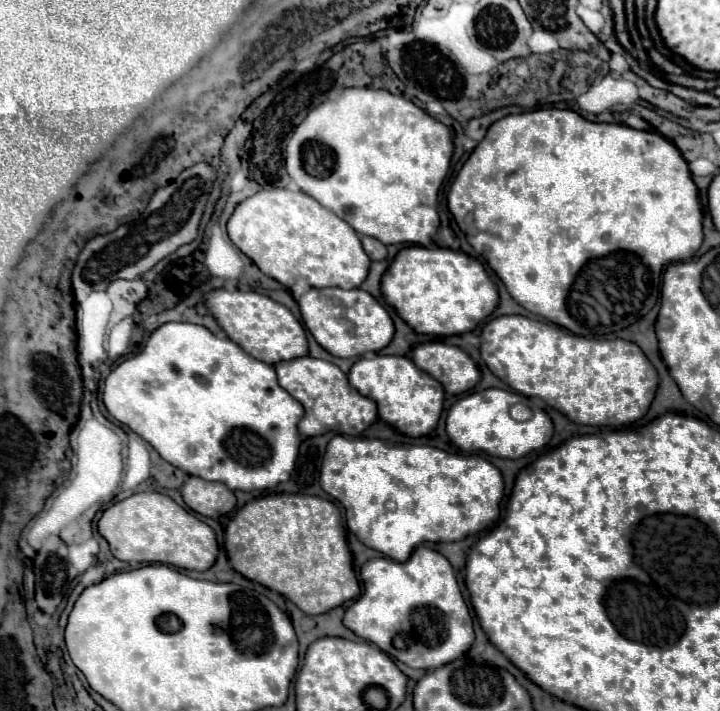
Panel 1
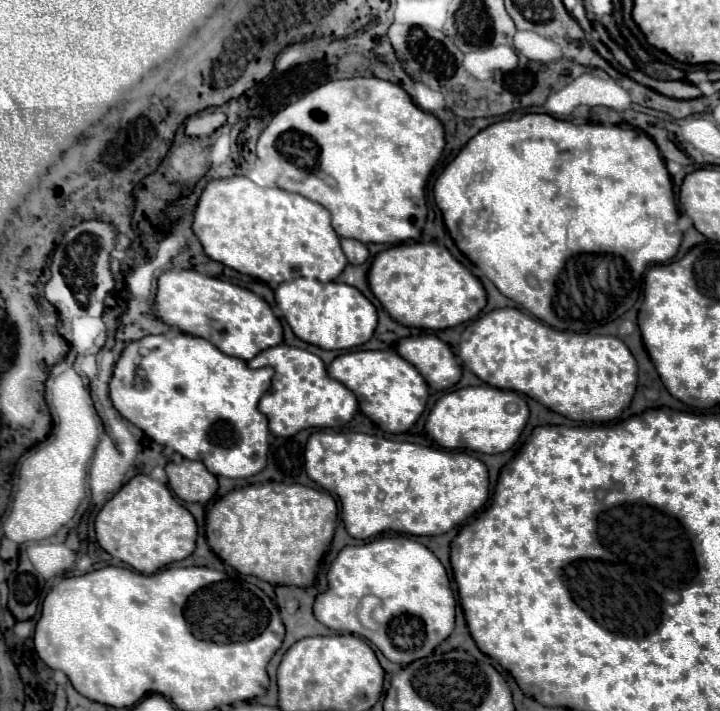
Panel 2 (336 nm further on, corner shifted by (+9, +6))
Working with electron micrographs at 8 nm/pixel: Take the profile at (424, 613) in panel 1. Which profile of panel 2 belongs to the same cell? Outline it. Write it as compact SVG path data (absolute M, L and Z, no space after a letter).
M388 534L368 544L346 546L340 550L328 570L328 592L320 594L314 602L314 616L324 626L336 632L364 636L390 662L410 664L414 660L430 656L432 650L452 634L456 618L456 600L444 566L424 544L414 542L406 536Z

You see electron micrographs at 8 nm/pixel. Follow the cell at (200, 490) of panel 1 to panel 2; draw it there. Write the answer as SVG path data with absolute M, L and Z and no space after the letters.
M178 460L168 462L168 486L184 502L208 504L218 492L218 480L206 470L202 462Z

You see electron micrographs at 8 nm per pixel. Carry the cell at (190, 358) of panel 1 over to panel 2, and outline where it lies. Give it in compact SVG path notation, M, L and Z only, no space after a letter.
M176 332L144 336L142 340L130 342L114 366L114 376L110 380L110 400L126 420L144 430L154 442L172 448L188 460L202 460L216 476L250 478L266 468L270 450L268 418L258 410L258 402L270 388L272 374L272 368L252 370L244 360L224 354L208 340L192 334Z

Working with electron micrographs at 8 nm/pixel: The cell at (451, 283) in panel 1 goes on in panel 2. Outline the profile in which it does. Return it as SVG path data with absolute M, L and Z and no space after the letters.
M405 242L382 250L370 266L370 288L402 326L444 330L474 320L486 306L482 282L436 242Z

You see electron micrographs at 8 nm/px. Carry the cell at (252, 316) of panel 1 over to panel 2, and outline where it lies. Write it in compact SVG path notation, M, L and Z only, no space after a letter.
M166 270L158 278L156 316L178 330L210 340L228 356L252 360L258 352L282 344L282 324L270 304L236 284L194 270Z

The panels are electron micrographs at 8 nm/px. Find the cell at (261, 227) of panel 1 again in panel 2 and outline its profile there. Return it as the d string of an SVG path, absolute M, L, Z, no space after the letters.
M244 176L212 180L200 196L192 228L212 260L266 284L300 276L332 282L348 264L324 206L282 188L260 188Z

